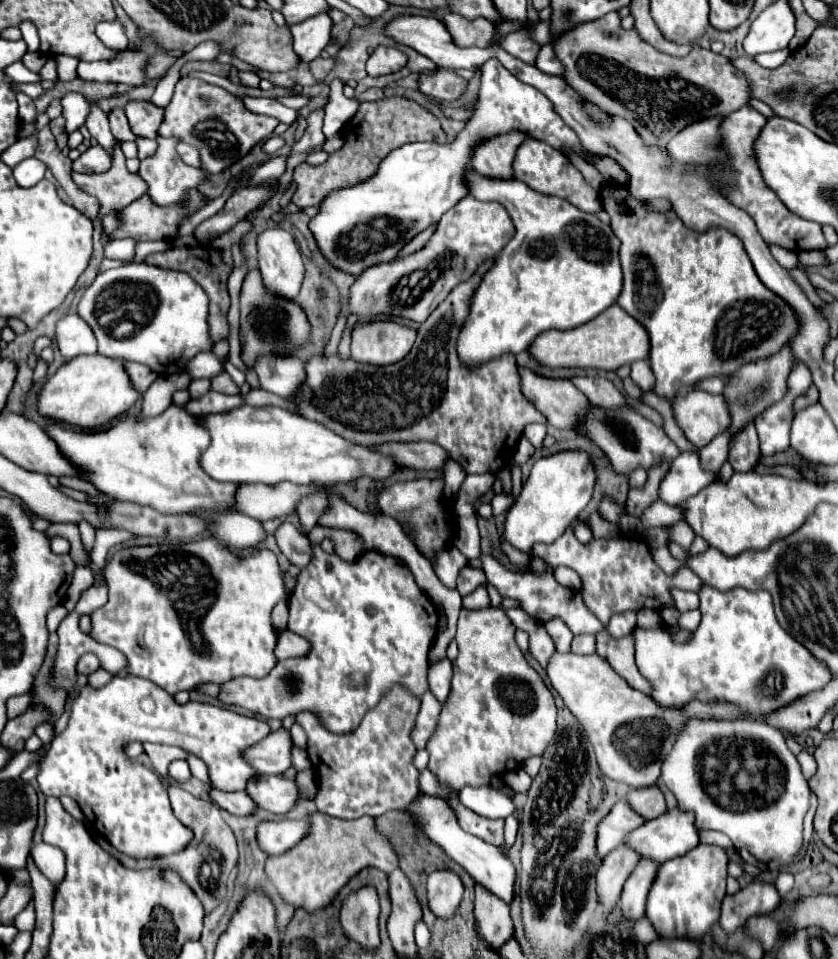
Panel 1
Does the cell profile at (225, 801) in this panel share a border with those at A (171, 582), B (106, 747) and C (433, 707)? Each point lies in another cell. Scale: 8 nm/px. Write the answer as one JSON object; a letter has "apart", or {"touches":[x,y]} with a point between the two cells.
{"A":"apart","B":{"touches":[228,791]},"C":"apart"}

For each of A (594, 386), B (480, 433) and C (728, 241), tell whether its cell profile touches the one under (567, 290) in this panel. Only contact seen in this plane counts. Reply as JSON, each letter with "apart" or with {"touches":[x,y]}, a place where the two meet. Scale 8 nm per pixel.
{"A":"apart","B":{"touches":[466,319]},"C":{"touches":[619,261]}}

